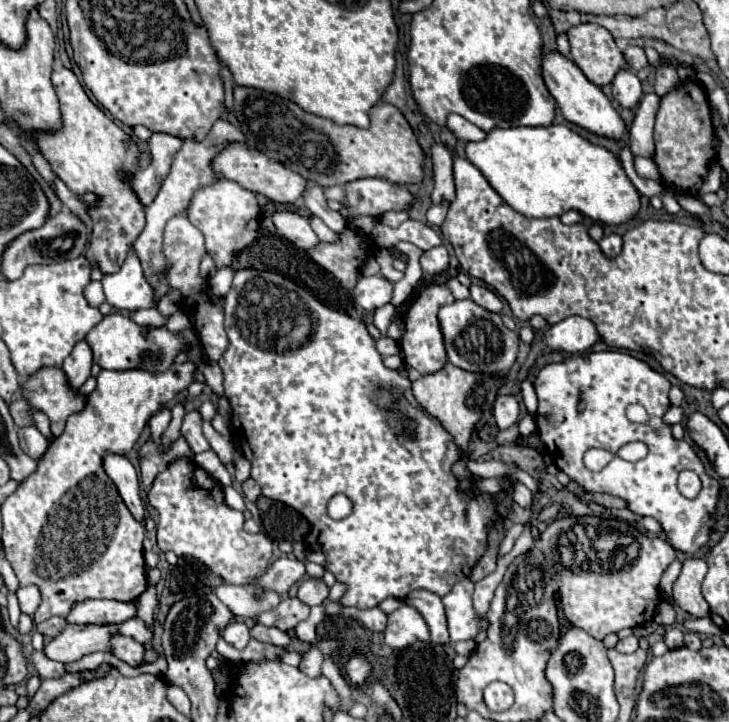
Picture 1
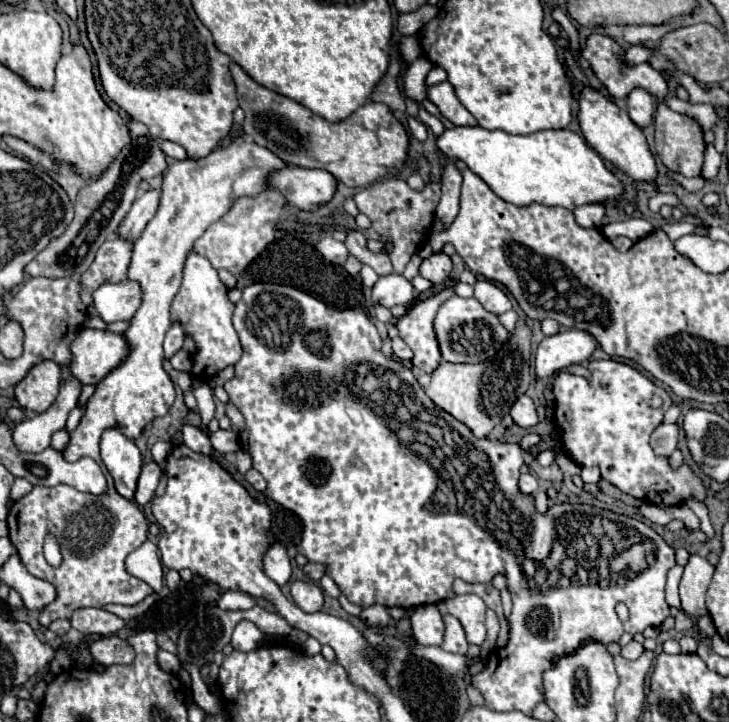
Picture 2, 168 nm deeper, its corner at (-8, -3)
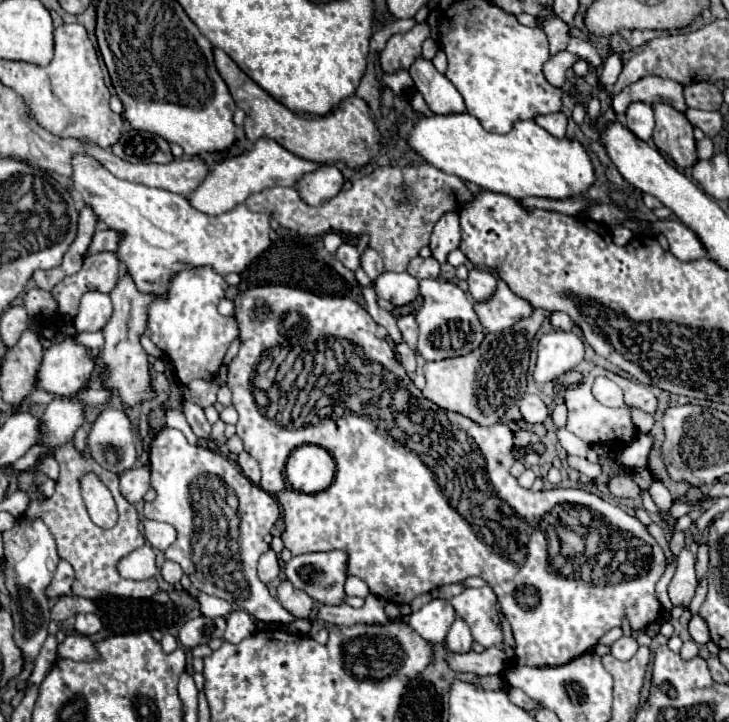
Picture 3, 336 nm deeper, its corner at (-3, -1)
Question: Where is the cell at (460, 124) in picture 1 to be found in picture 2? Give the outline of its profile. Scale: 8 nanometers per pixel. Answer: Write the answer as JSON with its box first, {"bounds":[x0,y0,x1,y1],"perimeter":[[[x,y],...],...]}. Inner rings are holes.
{"bounds":[427,80,477,126],"perimeter":[[[447,80],[429,86],[427,88],[427,98],[439,108],[441,116],[445,116],[455,126],[475,126],[477,124],[475,116],[459,102],[453,86]]]}

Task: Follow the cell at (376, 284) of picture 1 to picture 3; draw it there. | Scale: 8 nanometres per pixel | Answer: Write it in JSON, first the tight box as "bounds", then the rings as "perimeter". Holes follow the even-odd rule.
{"bounds":[374,272,418,306],"perimeter":[[[382,272],[374,280],[376,296],[390,300],[394,306],[404,306],[418,296],[418,280],[408,272]]]}

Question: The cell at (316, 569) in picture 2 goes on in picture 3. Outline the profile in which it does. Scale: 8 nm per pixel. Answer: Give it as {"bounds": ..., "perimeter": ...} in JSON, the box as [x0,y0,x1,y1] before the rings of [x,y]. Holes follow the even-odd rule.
{"bounds":[284,550,346,604],"perimeter":[[[340,550],[294,556],[286,564],[284,572],[294,586],[306,590],[310,598],[322,604],[344,602],[346,554],[342,554]]]}

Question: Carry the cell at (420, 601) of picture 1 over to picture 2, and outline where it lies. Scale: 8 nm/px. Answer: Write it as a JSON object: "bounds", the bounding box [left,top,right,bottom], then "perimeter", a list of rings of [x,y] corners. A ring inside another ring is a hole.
{"bounds":[443,616,469,654],"perimeter":[[[445,616],[445,640],[443,640],[443,648],[447,652],[457,652],[457,654],[467,654],[469,642],[465,638],[463,626],[459,624],[459,620],[455,616]]]}

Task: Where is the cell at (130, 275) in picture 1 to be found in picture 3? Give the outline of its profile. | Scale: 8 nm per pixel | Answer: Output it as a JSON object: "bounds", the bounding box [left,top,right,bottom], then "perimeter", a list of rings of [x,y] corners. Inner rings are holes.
{"bounds":[74,290,114,332],"perimeter":[[[98,290],[86,292],[82,296],[80,310],[74,318],[74,326],[78,328],[78,332],[102,330],[106,322],[112,318],[112,312],[114,312],[114,306],[108,294],[98,292]]]}

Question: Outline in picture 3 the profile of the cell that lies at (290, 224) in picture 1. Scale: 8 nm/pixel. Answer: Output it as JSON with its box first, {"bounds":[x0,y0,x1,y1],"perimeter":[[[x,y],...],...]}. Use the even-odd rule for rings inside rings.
{"bounds":[334,235,368,270],"perimeter":[[[361,235],[360,238],[358,238],[358,246],[352,246],[352,244],[344,242],[344,244],[340,244],[340,248],[334,252],[334,258],[336,258],[338,262],[342,262],[346,268],[356,270],[356,268],[360,266],[358,258],[360,258],[362,250],[366,248],[366,244],[368,244],[368,236],[366,235]]]}

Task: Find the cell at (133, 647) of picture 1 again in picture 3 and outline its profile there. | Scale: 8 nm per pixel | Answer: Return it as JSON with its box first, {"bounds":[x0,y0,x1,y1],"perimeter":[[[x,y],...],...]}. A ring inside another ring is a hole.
{"bounds":[58,634,100,660],"perimeter":[[[70,634],[66,640],[58,646],[58,656],[60,658],[70,658],[70,660],[98,660],[100,654],[96,650],[96,644],[80,634]]]}

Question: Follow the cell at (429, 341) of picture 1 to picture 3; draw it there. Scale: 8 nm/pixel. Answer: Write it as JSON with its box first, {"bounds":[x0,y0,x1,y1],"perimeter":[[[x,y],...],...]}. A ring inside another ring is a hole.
{"bounds":[398,312,418,352],"perimeter":[[[414,312],[404,314],[404,316],[398,316],[398,328],[400,328],[400,332],[402,332],[402,340],[404,340],[414,352],[418,352],[418,348],[416,348],[416,342],[418,342],[418,324],[416,324]]]}

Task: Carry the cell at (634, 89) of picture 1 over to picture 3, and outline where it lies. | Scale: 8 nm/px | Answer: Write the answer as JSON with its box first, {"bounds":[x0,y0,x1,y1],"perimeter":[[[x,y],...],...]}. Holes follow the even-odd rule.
{"bounds":[626,102,654,140],"perimeter":[[[632,102],[626,110],[626,126],[642,140],[648,140],[654,130],[654,114],[650,104]]]}

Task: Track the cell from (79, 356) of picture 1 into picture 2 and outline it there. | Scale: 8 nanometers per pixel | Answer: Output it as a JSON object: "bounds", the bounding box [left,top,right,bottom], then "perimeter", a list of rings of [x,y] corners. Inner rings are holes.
{"bounds":[13,378,81,452],"perimeter":[[[65,378],[57,400],[51,404],[49,410],[39,412],[23,422],[15,424],[13,440],[19,452],[43,452],[51,444],[51,436],[61,430],[67,422],[69,412],[77,406],[77,398],[81,392],[81,384],[75,378]]]}

